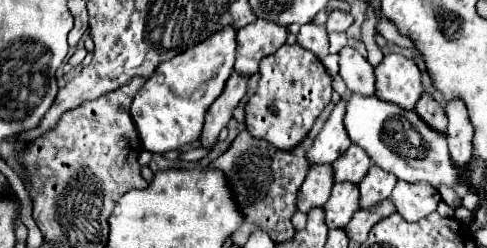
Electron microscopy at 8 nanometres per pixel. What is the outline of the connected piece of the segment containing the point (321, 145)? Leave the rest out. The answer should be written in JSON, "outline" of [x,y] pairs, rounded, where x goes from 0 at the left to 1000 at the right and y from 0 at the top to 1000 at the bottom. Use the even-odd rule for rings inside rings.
{"outline":[[[702,391],[674,488],[665,496],[661,528],[649,544],[641,601],[632,609],[637,625],[637,657],[686,657],[686,641],[694,641],[715,593],[719,593],[719,552],[710,544],[710,512],[706,512],[706,456],[710,456],[710,399]]]}

